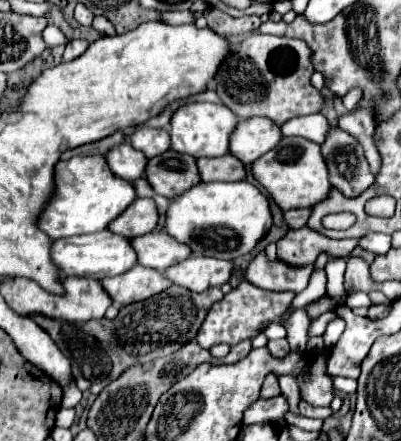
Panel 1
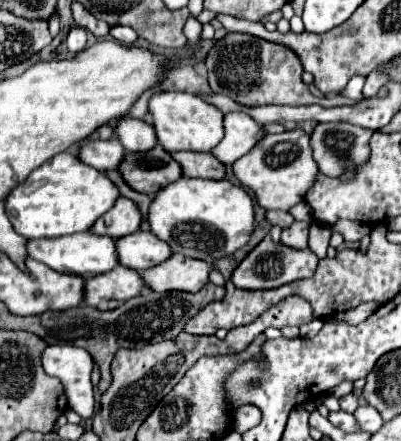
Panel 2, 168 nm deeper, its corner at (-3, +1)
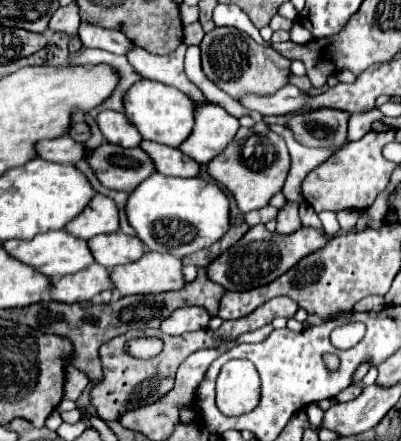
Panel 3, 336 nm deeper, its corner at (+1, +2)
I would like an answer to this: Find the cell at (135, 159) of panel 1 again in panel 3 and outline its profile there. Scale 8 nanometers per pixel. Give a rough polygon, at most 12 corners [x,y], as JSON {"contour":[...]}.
{"contour":[[69,136],[39,140],[37,158],[73,164],[87,150]]}

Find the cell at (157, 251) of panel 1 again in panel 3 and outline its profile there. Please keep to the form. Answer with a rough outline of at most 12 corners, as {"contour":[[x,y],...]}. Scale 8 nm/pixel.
{"contour":[[123,232],[93,236],[87,246],[105,268],[139,260],[141,240]]}

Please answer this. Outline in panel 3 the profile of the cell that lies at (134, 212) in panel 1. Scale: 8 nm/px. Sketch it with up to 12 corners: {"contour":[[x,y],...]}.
{"contour":[[93,196],[65,232],[89,240],[119,230],[119,210]]}

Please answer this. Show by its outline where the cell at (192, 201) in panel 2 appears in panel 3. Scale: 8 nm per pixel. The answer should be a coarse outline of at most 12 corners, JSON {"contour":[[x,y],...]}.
{"contour":[[157,172],[125,214],[147,250],[177,258],[229,228],[217,184]]}

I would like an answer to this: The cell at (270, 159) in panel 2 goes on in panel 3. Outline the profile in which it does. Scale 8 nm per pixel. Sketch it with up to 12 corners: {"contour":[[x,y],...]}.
{"contour":[[265,122],[239,128],[207,174],[245,214],[283,188],[291,158]]}

